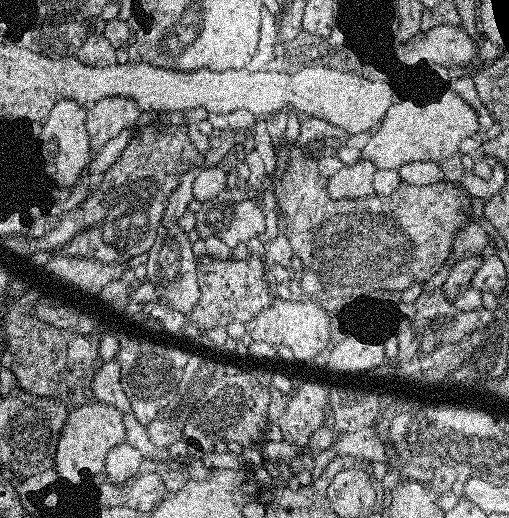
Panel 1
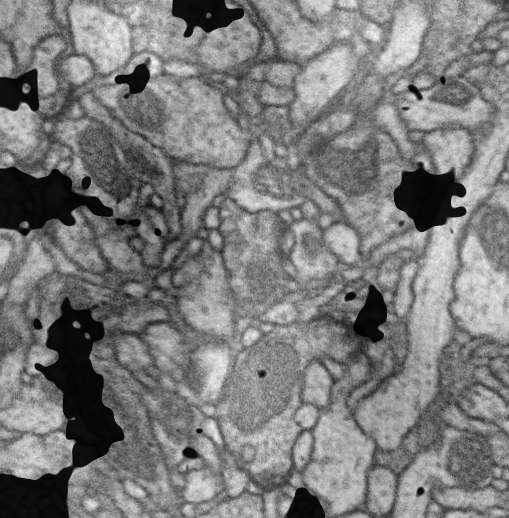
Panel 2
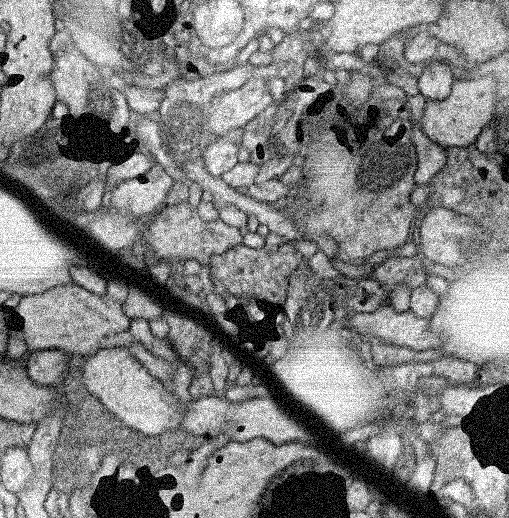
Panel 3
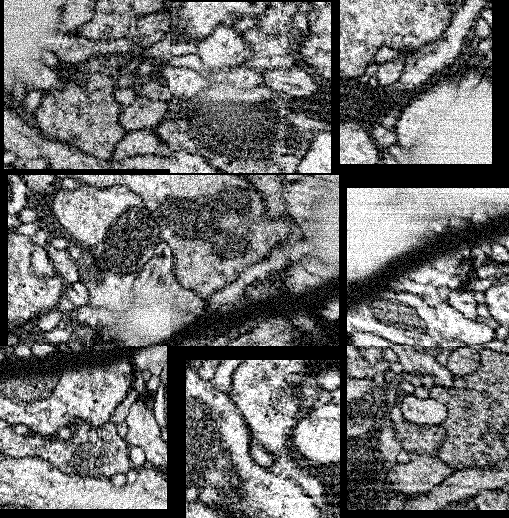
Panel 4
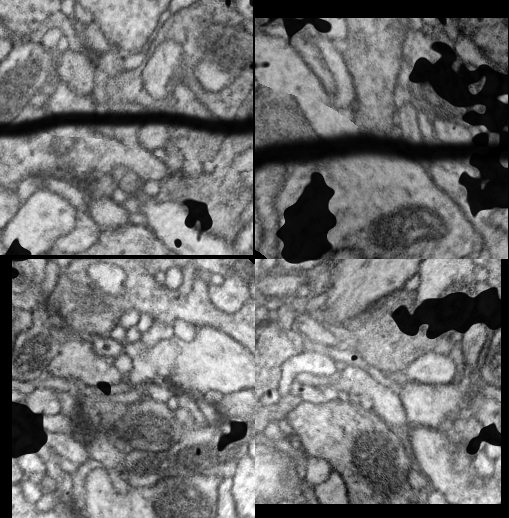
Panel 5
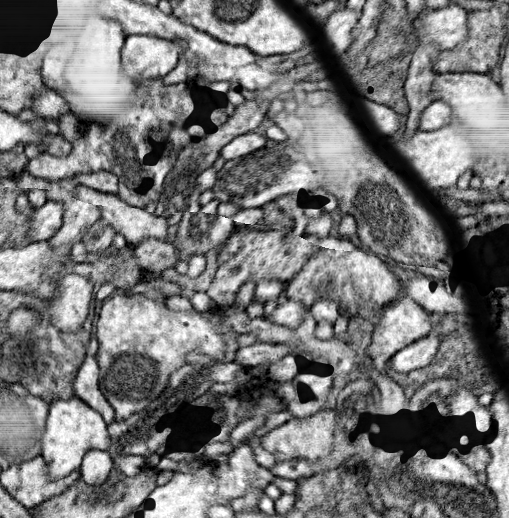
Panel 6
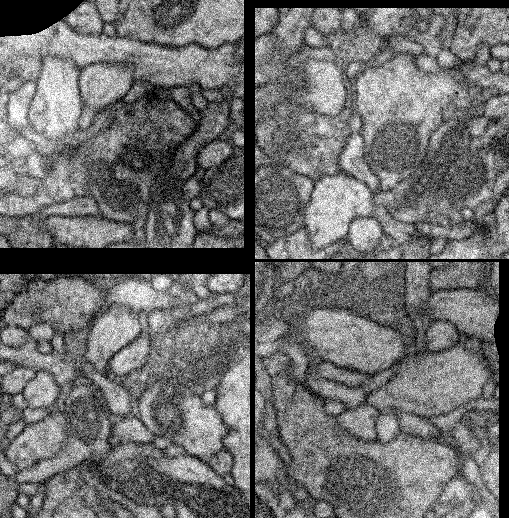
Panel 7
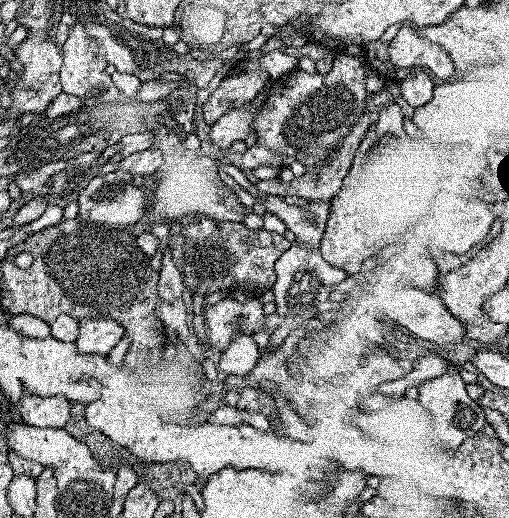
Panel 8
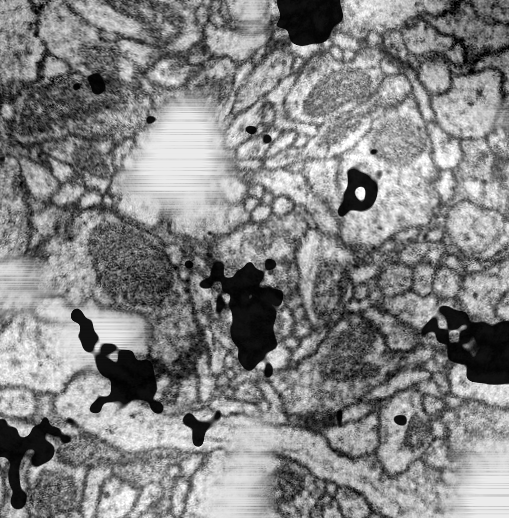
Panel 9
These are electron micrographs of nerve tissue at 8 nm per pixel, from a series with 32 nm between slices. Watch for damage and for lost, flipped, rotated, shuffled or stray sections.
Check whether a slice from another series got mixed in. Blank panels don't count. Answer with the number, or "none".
4

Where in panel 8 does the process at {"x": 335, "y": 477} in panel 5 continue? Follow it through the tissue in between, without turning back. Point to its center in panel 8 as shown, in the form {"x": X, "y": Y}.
{"x": 96, "y": 335}

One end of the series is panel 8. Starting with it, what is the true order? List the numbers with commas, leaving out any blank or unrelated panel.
8, 2, 9, 1, 3, 7, 6, 5

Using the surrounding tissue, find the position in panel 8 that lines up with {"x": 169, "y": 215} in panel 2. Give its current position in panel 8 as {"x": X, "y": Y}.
{"x": 274, "y": 183}

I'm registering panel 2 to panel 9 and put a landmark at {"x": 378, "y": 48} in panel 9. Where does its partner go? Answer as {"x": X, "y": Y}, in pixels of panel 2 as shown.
{"x": 56, "y": 123}

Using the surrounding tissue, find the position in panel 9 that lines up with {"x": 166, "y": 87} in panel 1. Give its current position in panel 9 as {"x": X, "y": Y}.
{"x": 295, "y": 447}

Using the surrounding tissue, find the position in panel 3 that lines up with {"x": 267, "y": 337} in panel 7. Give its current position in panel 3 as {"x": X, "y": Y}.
{"x": 205, "y": 416}

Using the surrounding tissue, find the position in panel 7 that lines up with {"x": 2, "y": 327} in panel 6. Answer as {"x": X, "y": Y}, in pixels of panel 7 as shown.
{"x": 269, "y": 121}

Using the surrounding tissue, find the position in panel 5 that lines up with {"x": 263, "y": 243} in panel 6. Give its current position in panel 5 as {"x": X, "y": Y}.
{"x": 7, "y": 11}

